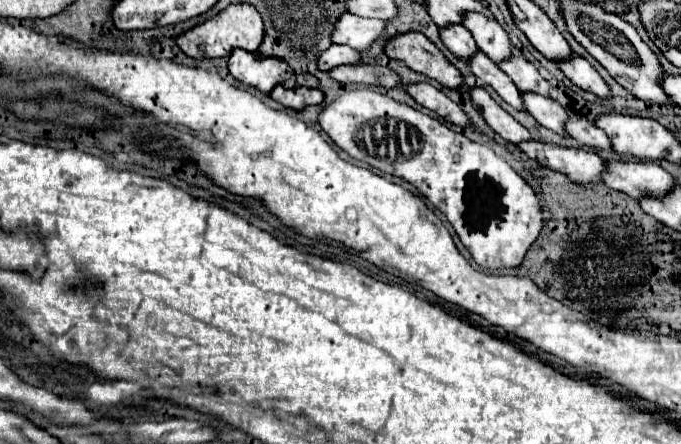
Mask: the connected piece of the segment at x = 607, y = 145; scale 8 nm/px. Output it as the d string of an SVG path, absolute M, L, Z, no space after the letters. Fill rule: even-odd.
M569 119L567 133L587 147L611 149L611 139L595 123L591 123L587 119Z

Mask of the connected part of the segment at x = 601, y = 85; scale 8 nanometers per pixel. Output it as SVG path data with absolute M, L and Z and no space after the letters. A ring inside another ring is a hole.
M573 55L569 61L561 61L559 69L565 73L569 81L573 81L583 91L589 91L601 99L607 99L611 95L611 89L603 81L603 77L591 67L589 61L585 61L579 55Z

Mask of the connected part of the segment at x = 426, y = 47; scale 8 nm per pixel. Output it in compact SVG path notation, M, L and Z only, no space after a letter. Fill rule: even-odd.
M411 31L397 35L385 45L385 53L391 59L403 61L409 69L439 81L443 87L461 89L463 85L463 75L459 69L453 67L445 55L421 33Z

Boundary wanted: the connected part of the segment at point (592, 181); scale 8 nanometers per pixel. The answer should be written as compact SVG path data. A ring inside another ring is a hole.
M533 139L519 145L519 149L531 159L539 159L543 167L559 171L567 175L573 183L583 187L599 185L601 175L605 173L605 163L597 153L589 149L567 149L567 147L539 143Z

